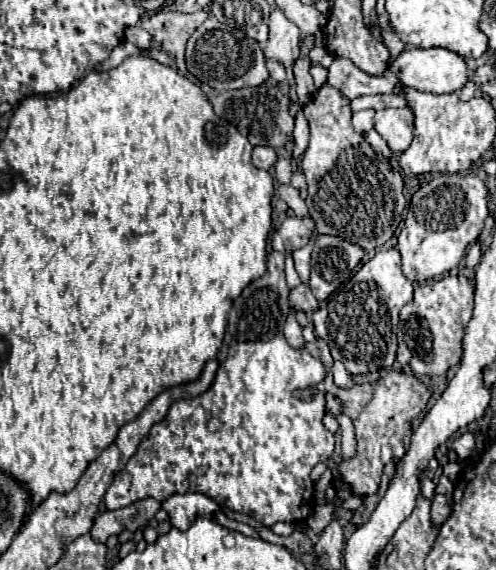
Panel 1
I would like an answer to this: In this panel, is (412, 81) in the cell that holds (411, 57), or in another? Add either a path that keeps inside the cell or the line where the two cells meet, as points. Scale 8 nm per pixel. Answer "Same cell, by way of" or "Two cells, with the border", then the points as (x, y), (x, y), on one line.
Same cell, by way of (411, 67)

